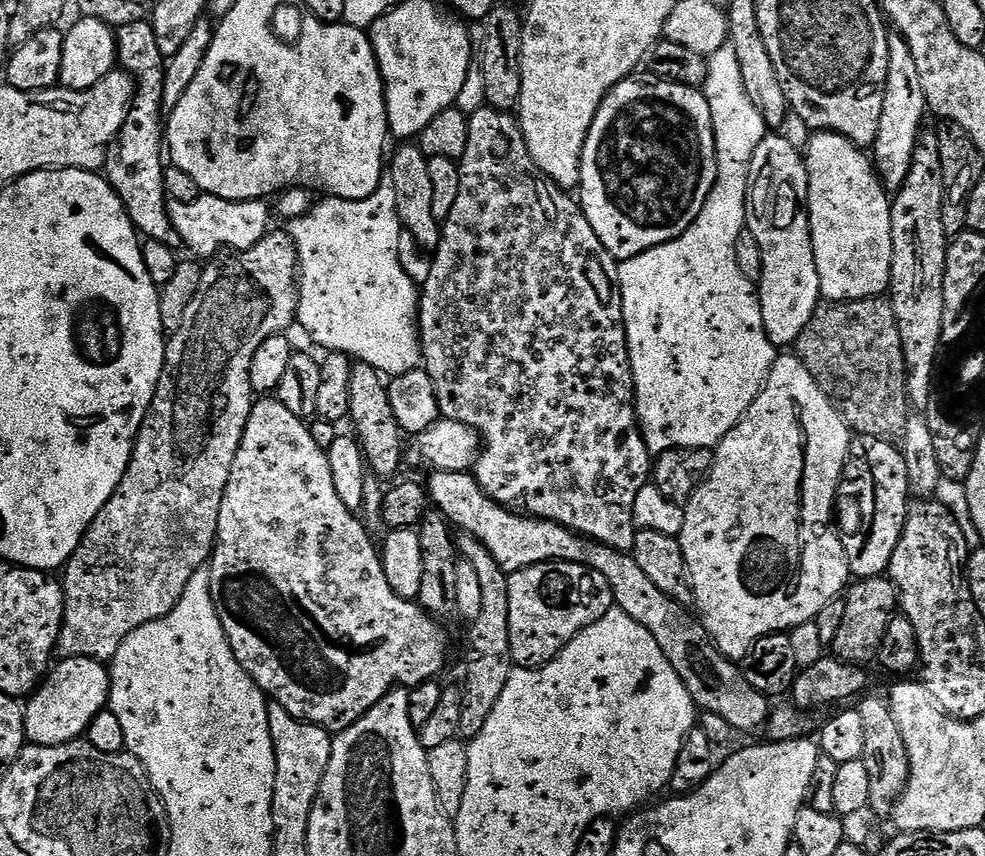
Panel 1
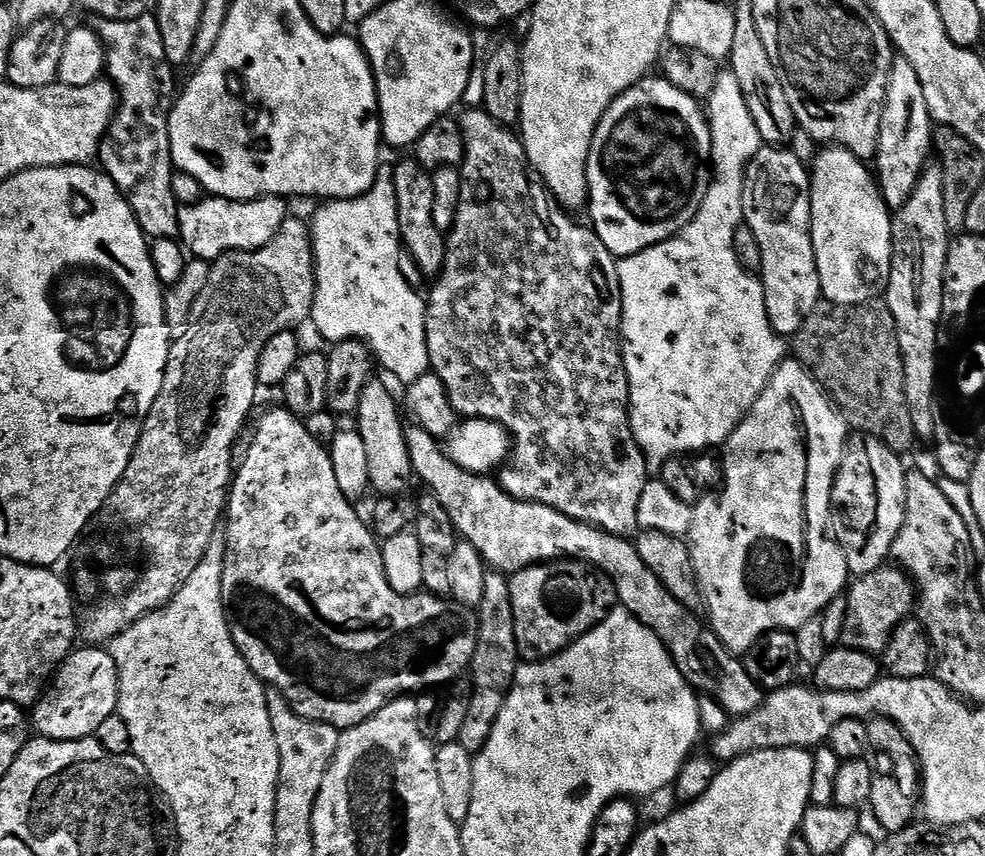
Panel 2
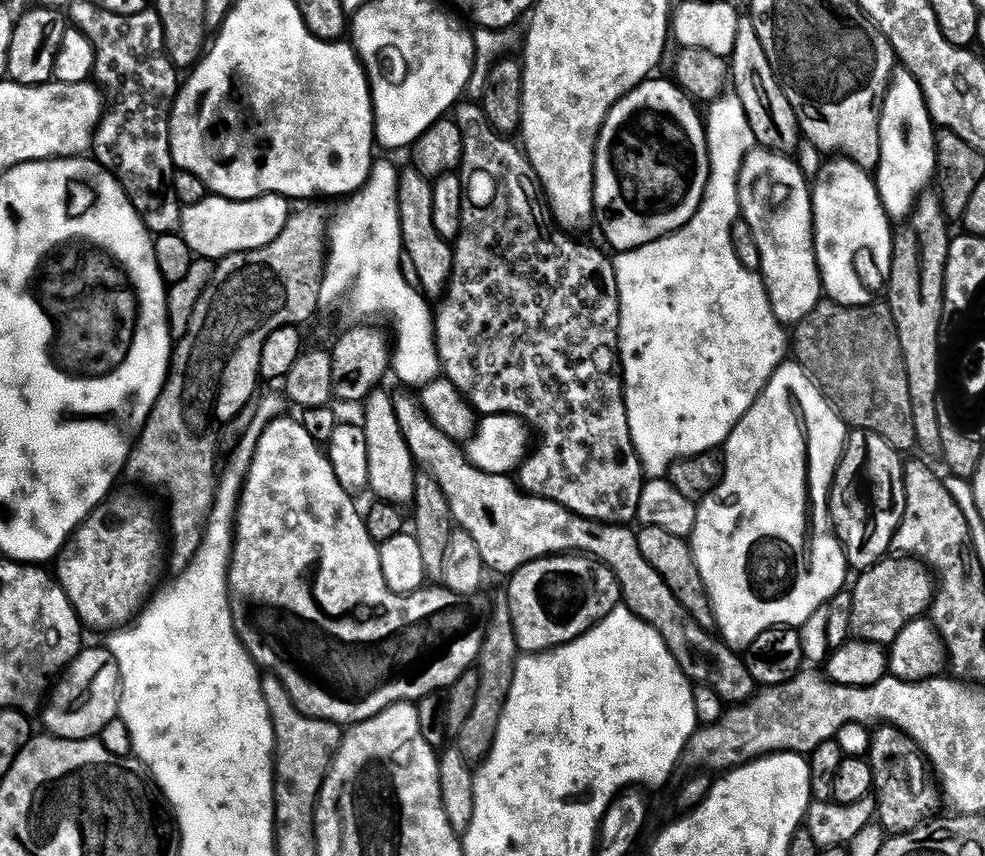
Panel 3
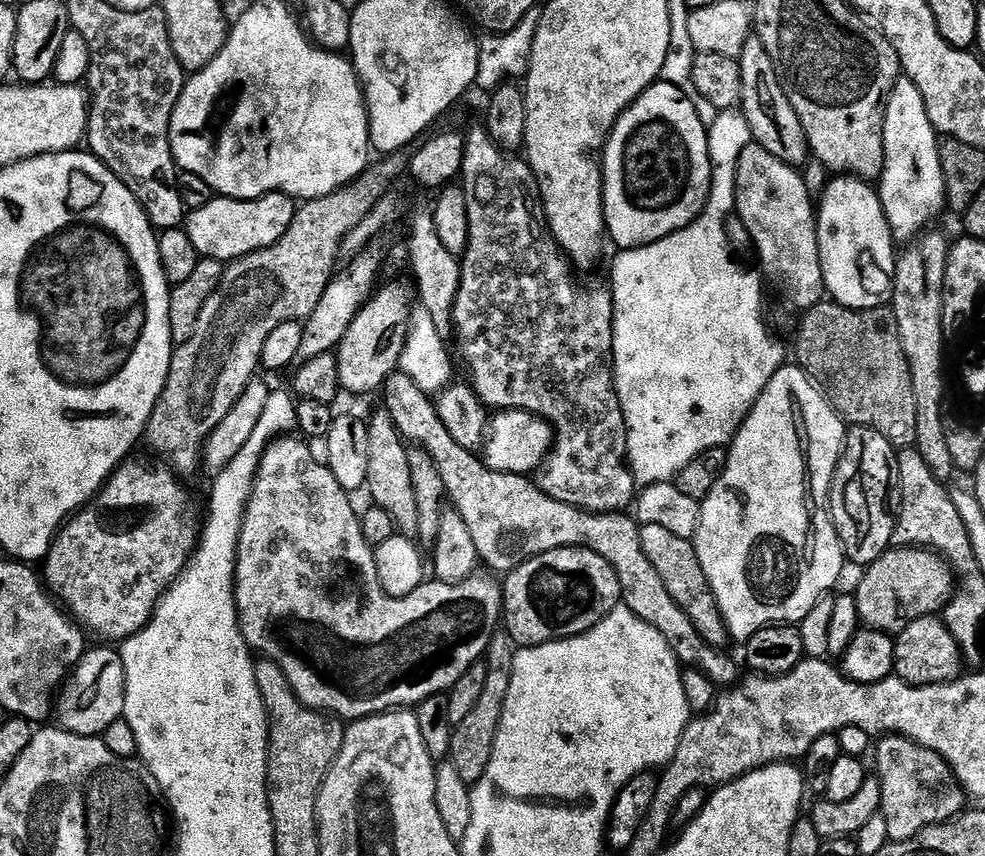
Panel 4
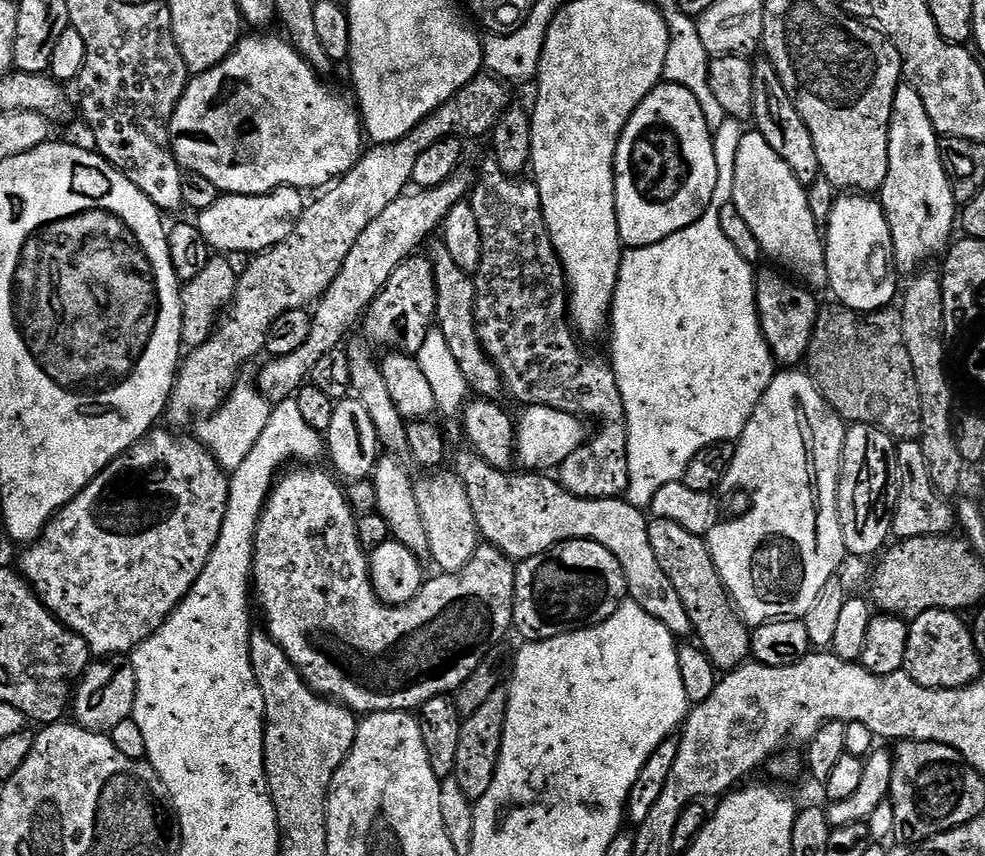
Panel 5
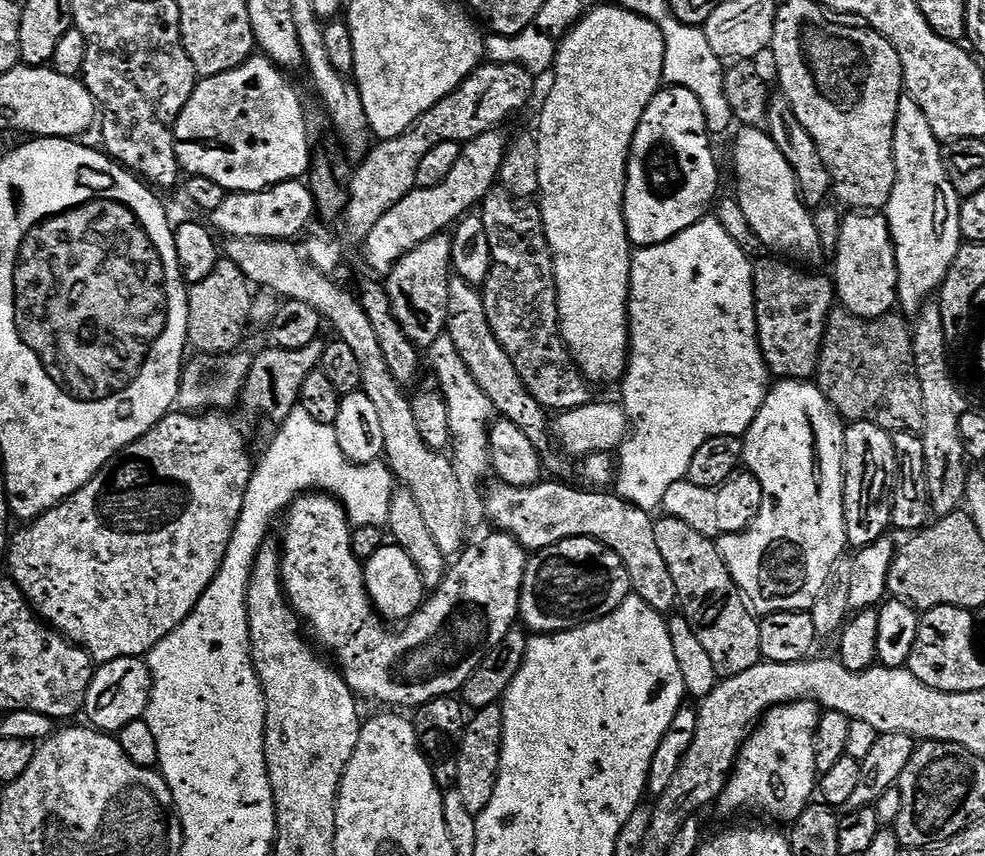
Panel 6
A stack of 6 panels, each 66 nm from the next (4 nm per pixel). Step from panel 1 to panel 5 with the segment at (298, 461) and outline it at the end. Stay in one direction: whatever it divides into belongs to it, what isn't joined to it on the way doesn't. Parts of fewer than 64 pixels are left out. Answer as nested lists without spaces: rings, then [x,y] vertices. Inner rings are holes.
[[[285,471],[273,483],[268,499],[264,501],[264,513],[256,527],[256,541],[254,542],[254,558],[252,559],[252,578],[254,585],[254,600],[260,603],[264,611],[266,631],[272,641],[283,649],[290,658],[290,662],[302,674],[302,678],[321,696],[327,696],[346,708],[351,708],[357,714],[371,714],[374,712],[412,712],[419,709],[421,704],[430,698],[455,693],[456,689],[470,678],[470,674],[485,656],[493,651],[492,643],[503,638],[513,627],[512,607],[514,606],[514,582],[516,581],[517,565],[508,556],[503,556],[497,548],[481,546],[476,553],[457,572],[436,574],[436,577],[425,579],[420,593],[410,602],[405,604],[384,604],[372,585],[372,569],[370,556],[363,546],[359,544],[356,533],[357,517],[352,516],[354,511],[349,497],[336,485],[337,477],[328,472],[288,472]]]

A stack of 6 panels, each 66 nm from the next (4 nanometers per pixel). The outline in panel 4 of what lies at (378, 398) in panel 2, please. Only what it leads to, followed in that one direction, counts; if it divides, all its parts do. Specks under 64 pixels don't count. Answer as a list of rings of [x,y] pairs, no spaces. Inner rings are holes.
[[[377,410],[372,420],[367,421],[367,425],[370,434],[370,470],[366,492],[372,495],[371,503],[390,516],[399,535],[415,537],[418,530],[418,502],[414,498],[414,482],[410,478],[406,441],[386,411]]]

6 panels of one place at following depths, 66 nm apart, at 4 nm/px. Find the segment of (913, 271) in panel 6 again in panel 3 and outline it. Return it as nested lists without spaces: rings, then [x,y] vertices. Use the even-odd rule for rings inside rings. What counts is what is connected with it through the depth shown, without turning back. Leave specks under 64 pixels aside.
[[[902,66],[897,67],[880,111],[880,167],[874,173],[880,201],[889,220],[907,221],[917,211],[918,201],[925,195],[923,192],[933,187],[936,179],[936,133],[922,86],[918,86],[914,74]]]

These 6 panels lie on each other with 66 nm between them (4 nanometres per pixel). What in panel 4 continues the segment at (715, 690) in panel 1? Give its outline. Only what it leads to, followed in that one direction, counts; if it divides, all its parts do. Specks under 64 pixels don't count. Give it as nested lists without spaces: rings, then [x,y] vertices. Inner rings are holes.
[[[397,370],[388,375],[382,389],[383,396],[383,411],[390,414],[400,435],[404,437],[405,441],[423,445],[434,458],[438,466],[438,474],[442,474],[447,499],[462,520],[466,522],[466,528],[470,530],[470,538],[474,538],[477,557],[483,563],[485,560],[493,568],[489,568],[493,573],[513,572],[530,558],[534,558],[538,554],[546,554],[555,548],[583,546],[594,550],[598,554],[602,554],[602,558],[606,558],[606,562],[610,562],[610,566],[614,566],[620,583],[620,598],[623,607],[630,609],[638,618],[642,618],[642,622],[654,626],[654,630],[658,630],[662,634],[662,638],[666,638],[670,650],[681,665],[697,668],[704,672],[716,686],[732,686],[737,683],[735,662],[730,657],[724,656],[728,654],[721,654],[717,649],[711,648],[698,634],[698,630],[694,630],[694,622],[690,622],[690,618],[686,618],[686,610],[682,610],[682,606],[678,606],[674,602],[674,598],[670,598],[670,590],[666,590],[662,578],[658,578],[658,570],[654,570],[654,566],[650,566],[650,558],[646,558],[646,553],[642,550],[640,524],[631,515],[624,512],[587,512],[570,506],[566,502],[558,502],[554,498],[550,498],[538,487],[535,479],[529,478],[527,475],[495,472],[473,449],[458,446],[458,442],[454,442],[454,438],[450,438],[450,430],[446,430],[436,409],[436,400],[429,393],[424,392],[422,386],[418,386],[418,382],[405,372]]]

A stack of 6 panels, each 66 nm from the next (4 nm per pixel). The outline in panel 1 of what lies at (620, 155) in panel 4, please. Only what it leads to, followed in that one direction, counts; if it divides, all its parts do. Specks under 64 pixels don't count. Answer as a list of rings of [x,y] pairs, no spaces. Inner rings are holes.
[[[629,78],[618,82],[606,94],[606,98],[600,104],[598,114],[586,134],[584,149],[580,155],[580,182],[578,185],[578,203],[584,210],[584,217],[590,222],[590,226],[598,234],[602,246],[618,262],[623,262],[650,250],[654,246],[662,246],[671,240],[677,240],[685,230],[698,218],[702,206],[706,206],[706,198],[712,192],[712,187],[716,185],[716,139],[712,133],[712,115],[708,100],[704,97],[703,91],[699,87],[691,84],[677,84],[675,80],[636,80]]]

